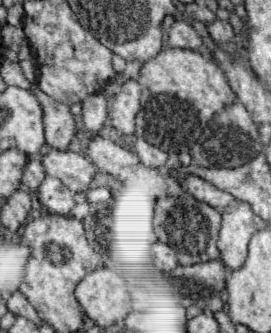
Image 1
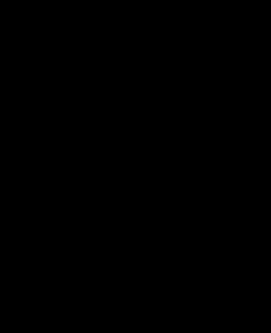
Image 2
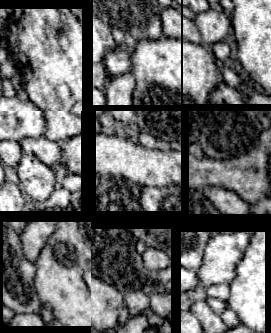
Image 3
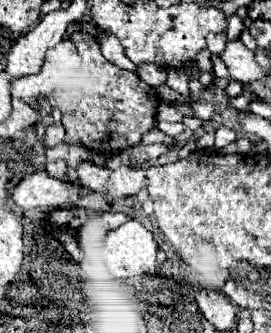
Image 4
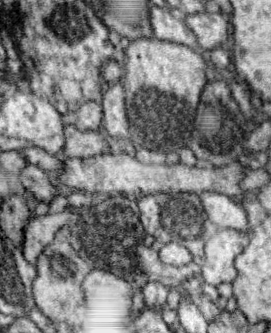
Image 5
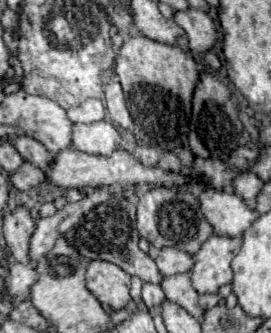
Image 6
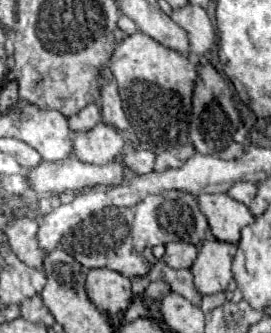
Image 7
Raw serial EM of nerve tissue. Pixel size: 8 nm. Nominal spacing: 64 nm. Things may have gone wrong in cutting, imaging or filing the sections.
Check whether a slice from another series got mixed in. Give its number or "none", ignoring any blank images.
4

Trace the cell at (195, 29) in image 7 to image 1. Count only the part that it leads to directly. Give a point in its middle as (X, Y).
(222, 32)

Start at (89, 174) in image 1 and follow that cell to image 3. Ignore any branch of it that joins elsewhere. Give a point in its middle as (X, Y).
(48, 152)

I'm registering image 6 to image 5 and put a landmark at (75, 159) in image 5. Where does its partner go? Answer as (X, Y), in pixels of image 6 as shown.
(79, 151)

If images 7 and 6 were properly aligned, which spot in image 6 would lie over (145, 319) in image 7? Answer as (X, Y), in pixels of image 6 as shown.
(143, 318)

